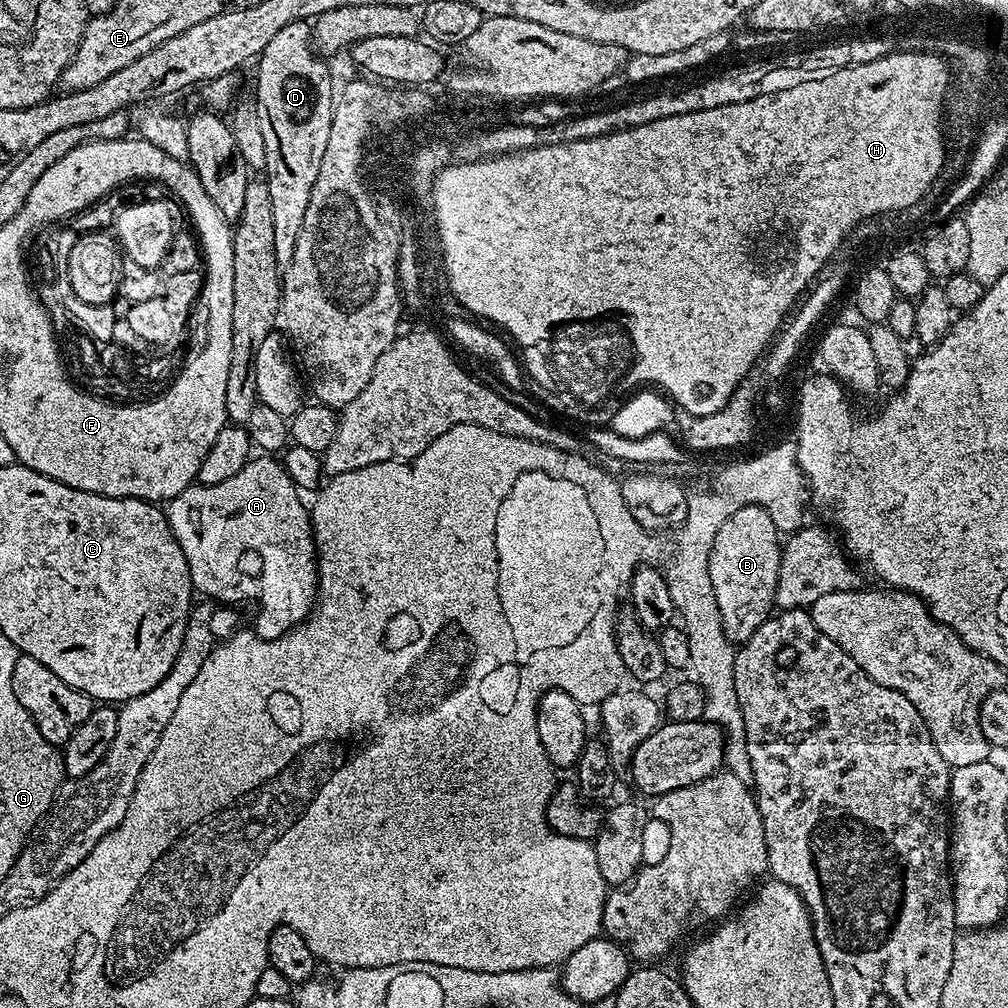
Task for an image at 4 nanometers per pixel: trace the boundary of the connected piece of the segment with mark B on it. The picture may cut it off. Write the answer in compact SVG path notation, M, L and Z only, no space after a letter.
M745 504L734 510L718 530L710 550L710 586L718 598L722 630L733 645L749 640L766 622L774 608L776 583L780 569L781 541L768 509L759 504Z

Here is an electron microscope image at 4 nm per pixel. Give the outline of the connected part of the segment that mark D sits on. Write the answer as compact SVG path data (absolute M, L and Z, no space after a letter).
M295 20L294 26L284 26L266 44L266 50L261 52L258 57L256 68L256 93L254 99L256 107L260 110L260 118L263 120L262 138L266 141L266 162L263 171L266 175L266 181L270 192L270 203L273 206L274 216L274 252L277 255L277 262L280 266L287 266L292 263L295 247L298 246L298 236L302 234L302 222L306 222L306 206L310 206L310 190L314 190L314 182L318 178L318 170L322 166L322 154L326 154L326 146L330 142L330 130L332 129L332 114L334 111L334 96L332 100L332 76L328 73L328 68L323 64L325 61L314 51L314 41L312 39L313 25L307 20Z

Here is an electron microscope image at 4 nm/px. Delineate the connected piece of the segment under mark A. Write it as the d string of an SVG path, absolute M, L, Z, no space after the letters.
M260 454L255 458L249 459L248 464L242 466L242 470L238 470L238 474L234 474L234 478L226 478L226 482L218 482L217 484L193 483L192 487L182 490L182 494L178 494L172 500L167 501L166 504L168 525L172 527L172 533L178 542L178 546L182 546L182 554L186 554L186 562L190 566L193 589L199 595L200 592L204 595L201 597L207 598L212 602L221 600L224 604L240 604L243 600L253 600L260 607L260 613L256 616L254 631L263 640L270 640L274 635L274 629L272 629L272 604L308 604L307 606L312 606L316 603L318 595L316 541L312 539L312 521L309 509L306 504L304 508L303 502L300 501L300 496L302 496L301 489L296 487L295 482L290 478L290 474L286 474L283 463L271 455Z

